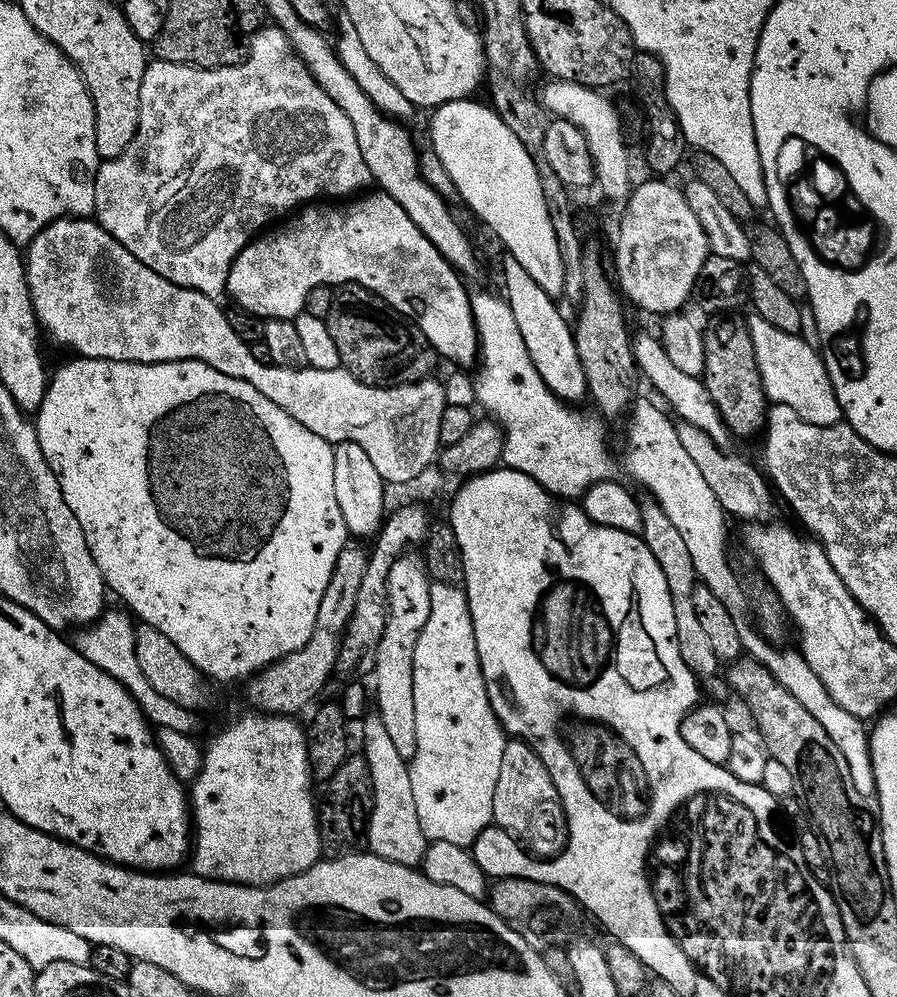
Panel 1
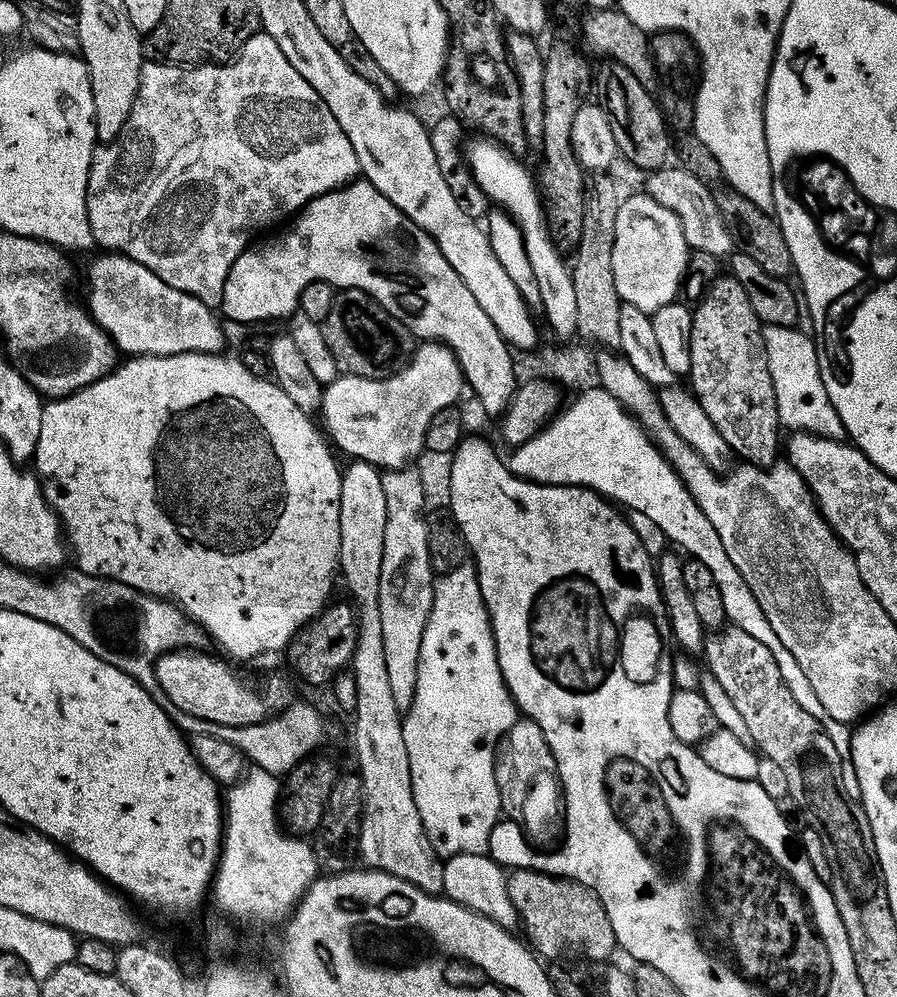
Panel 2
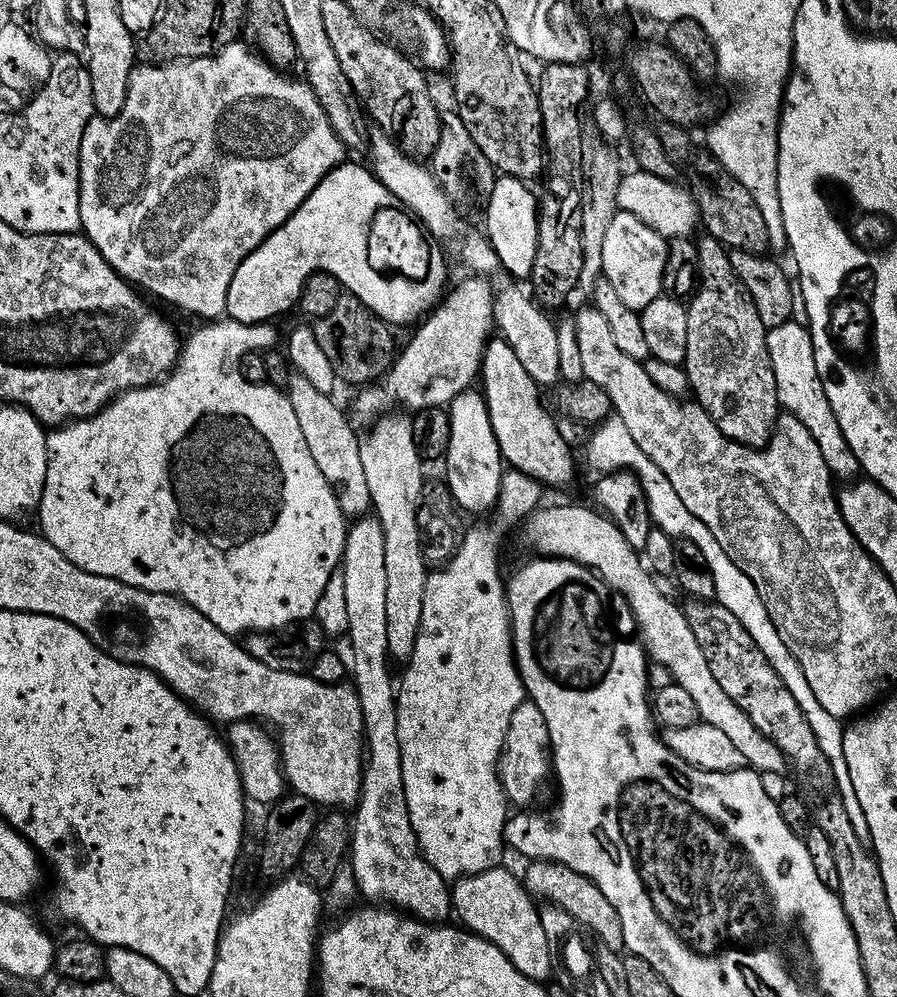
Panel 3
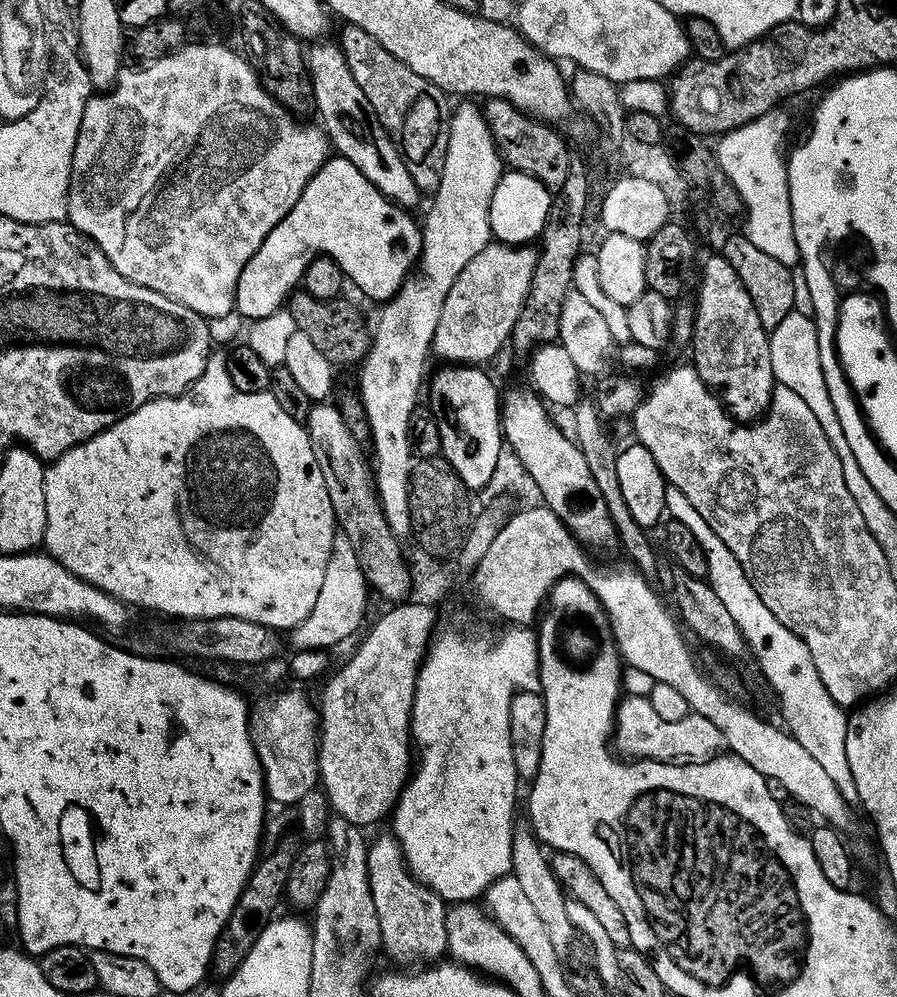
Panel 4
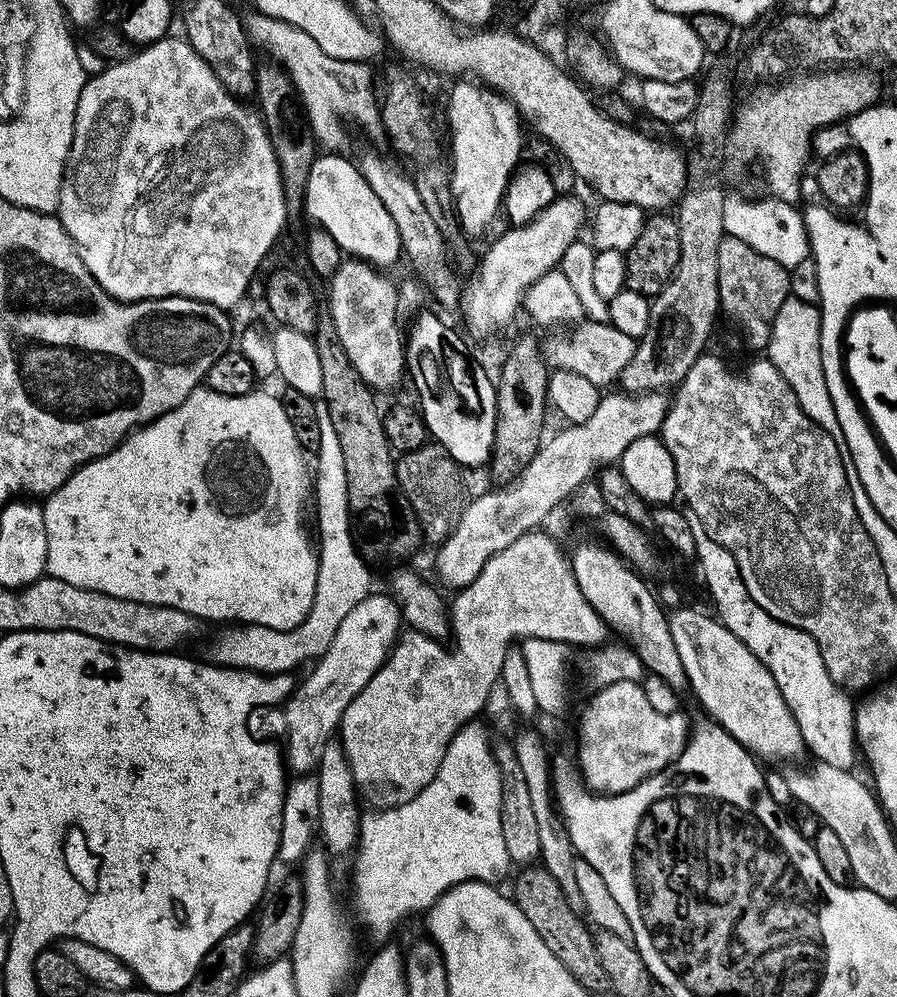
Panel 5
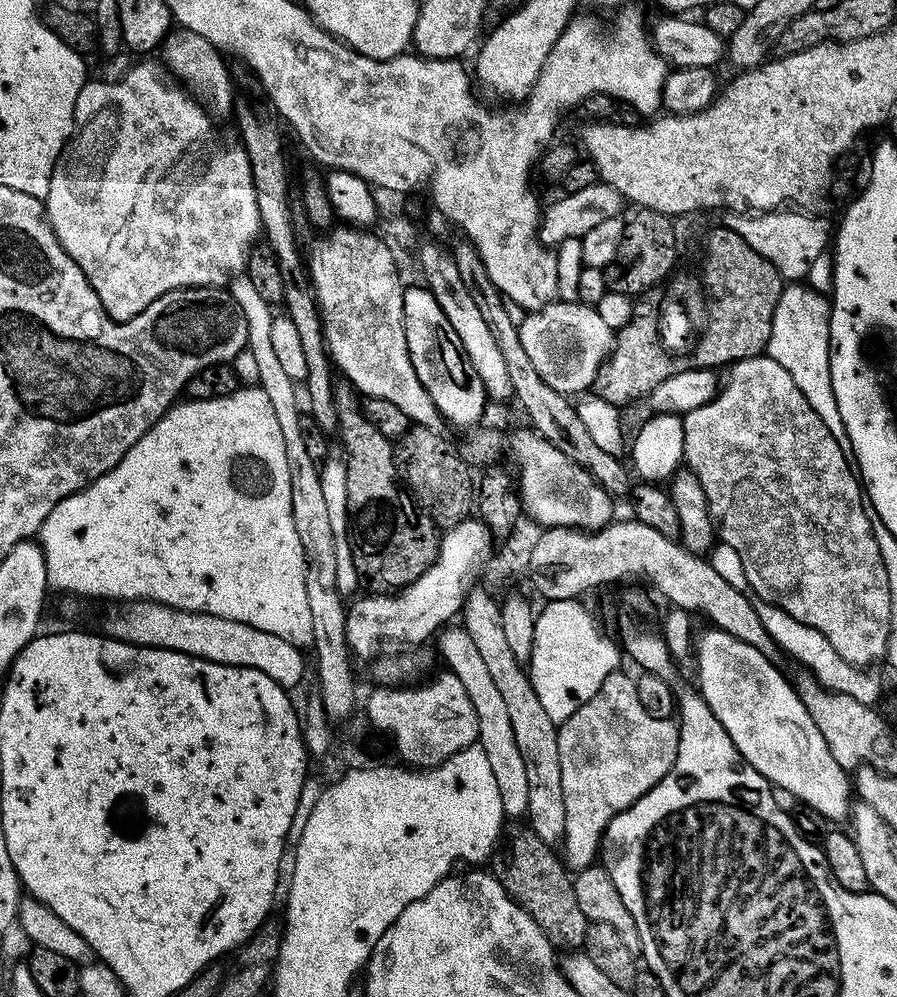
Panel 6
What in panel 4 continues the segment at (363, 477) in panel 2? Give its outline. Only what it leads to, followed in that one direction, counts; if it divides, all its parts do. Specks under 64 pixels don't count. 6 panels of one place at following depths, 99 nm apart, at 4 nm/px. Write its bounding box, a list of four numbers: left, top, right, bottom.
[368,834,449,966]

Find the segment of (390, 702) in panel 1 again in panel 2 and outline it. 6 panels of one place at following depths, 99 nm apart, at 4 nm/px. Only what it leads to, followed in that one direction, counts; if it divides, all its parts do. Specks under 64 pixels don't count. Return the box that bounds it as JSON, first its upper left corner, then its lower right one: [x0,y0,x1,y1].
[379,466,434,712]

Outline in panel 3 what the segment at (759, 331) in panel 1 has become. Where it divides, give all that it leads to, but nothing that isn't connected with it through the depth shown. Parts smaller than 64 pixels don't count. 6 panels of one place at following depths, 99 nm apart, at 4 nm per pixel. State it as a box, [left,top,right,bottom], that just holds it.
[767,322,861,477]

